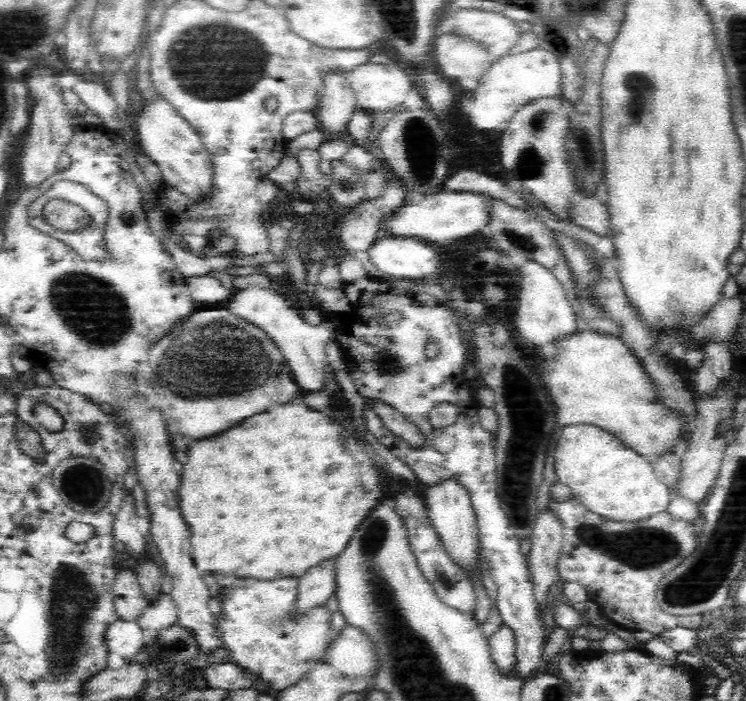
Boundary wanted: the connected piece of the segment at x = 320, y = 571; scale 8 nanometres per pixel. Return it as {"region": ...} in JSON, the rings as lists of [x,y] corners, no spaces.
{"region":[[[336,558],[324,560],[316,568],[310,568],[304,576],[298,578],[298,600],[296,600],[296,612],[304,614],[310,608],[318,608],[326,604],[326,600],[336,594]]]}

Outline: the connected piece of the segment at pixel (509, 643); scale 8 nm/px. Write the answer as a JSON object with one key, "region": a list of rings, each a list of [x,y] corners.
{"region":[[[502,626],[498,632],[494,632],[488,638],[488,646],[492,652],[492,662],[496,662],[496,668],[500,674],[510,676],[516,672],[516,632],[508,626]]]}

